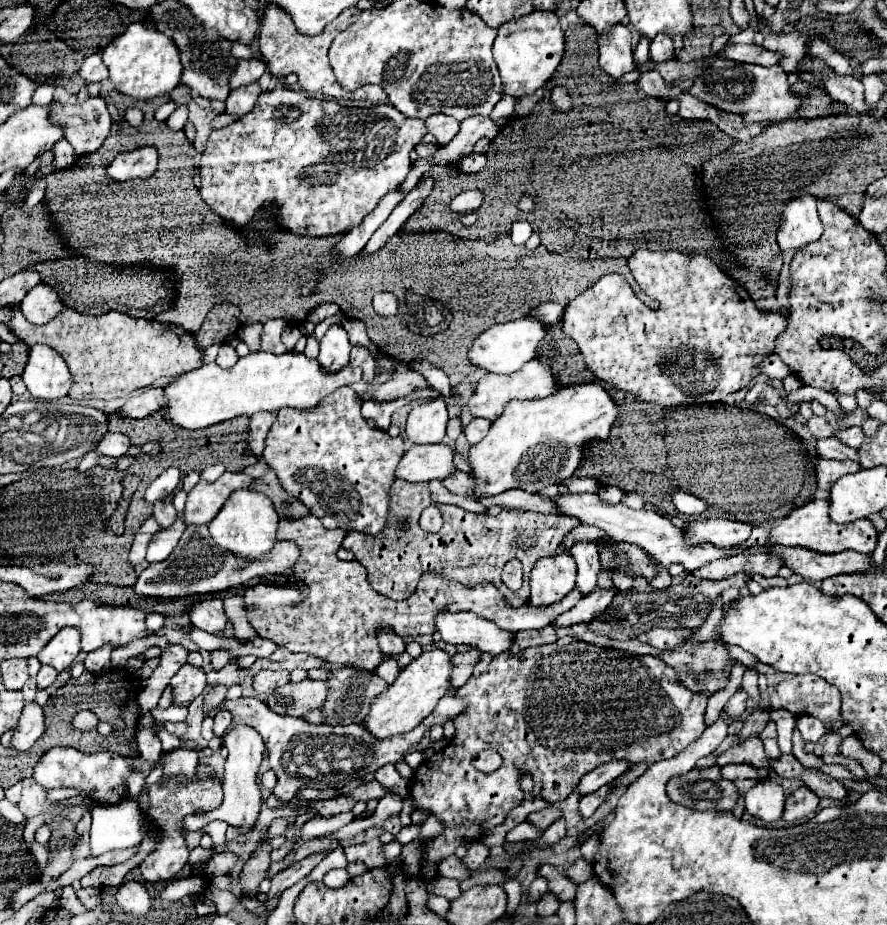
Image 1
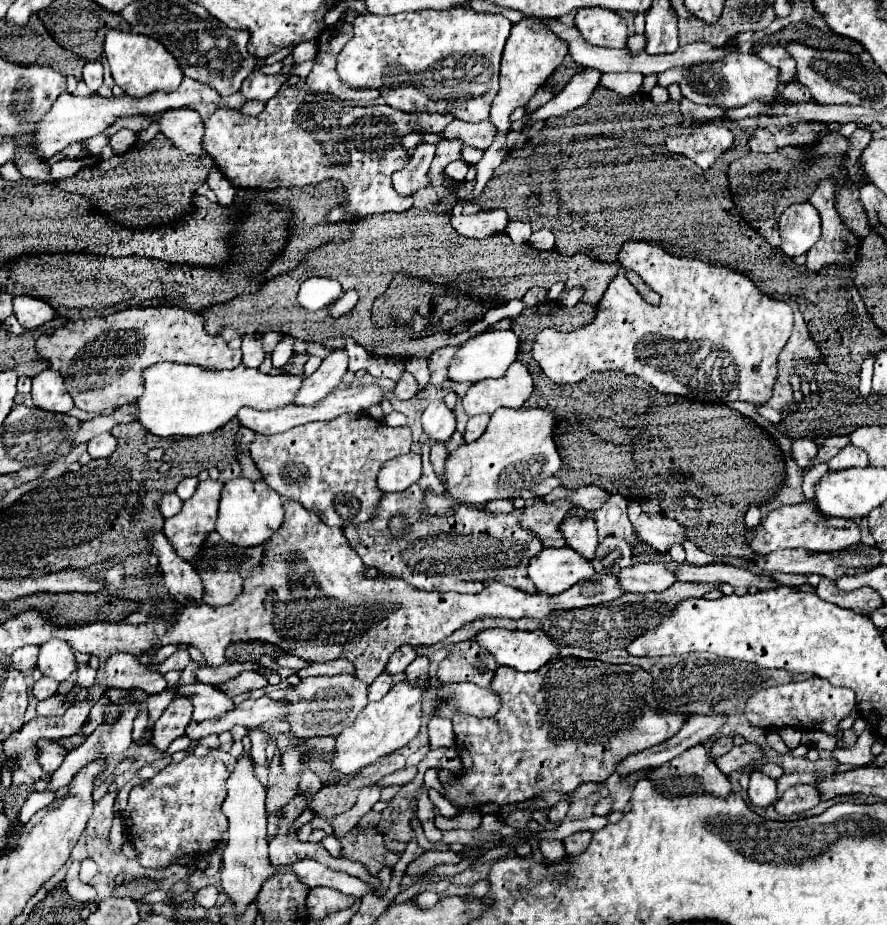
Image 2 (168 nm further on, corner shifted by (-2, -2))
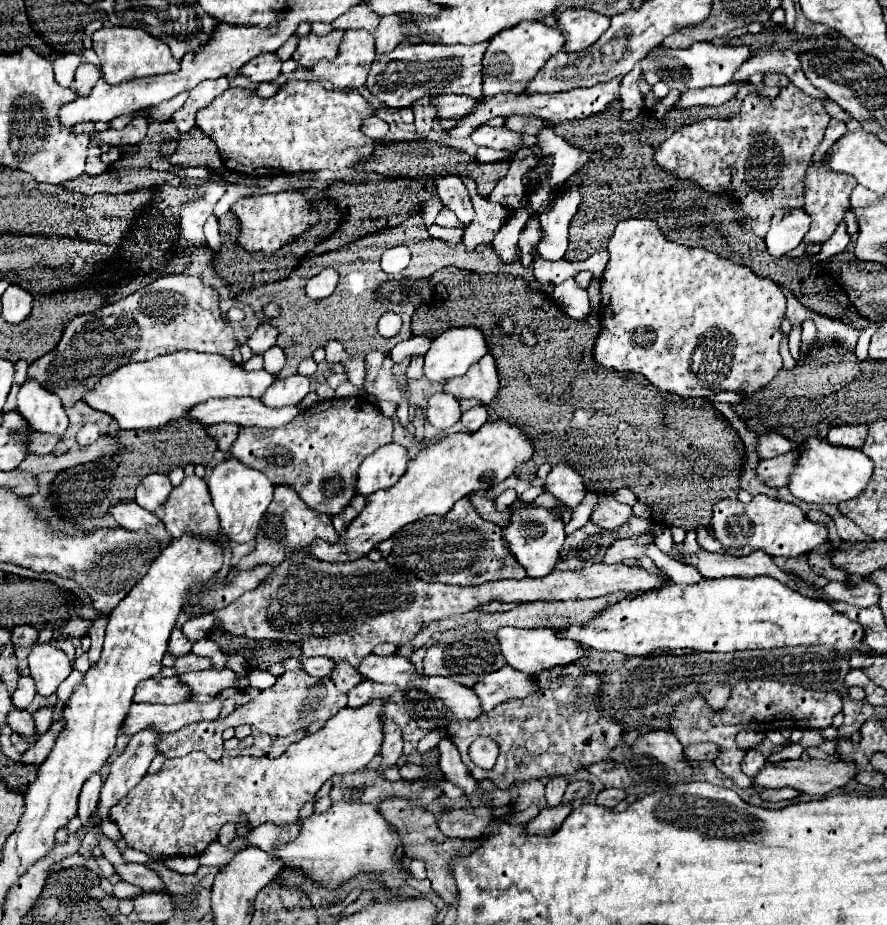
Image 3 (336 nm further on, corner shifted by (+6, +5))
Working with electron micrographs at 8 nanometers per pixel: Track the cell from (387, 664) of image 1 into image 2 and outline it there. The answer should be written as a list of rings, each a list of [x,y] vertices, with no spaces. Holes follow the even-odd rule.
[[[382,672],[372,684],[370,684],[370,690],[368,690],[368,700],[380,700],[388,694],[388,690],[392,688],[392,674],[388,672]]]

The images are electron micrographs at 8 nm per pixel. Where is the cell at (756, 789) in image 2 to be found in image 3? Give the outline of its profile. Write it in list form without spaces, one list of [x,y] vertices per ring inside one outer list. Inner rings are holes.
[[[750,749],[750,751],[746,751],[746,755],[742,759],[742,771],[748,777],[754,777],[764,767],[764,763],[766,763],[764,755],[760,751],[756,751],[756,749]]]

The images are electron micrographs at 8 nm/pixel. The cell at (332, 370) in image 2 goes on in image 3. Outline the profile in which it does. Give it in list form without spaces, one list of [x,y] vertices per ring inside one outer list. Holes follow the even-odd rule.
[[[292,375],[288,379],[276,379],[268,387],[264,397],[260,397],[260,401],[264,401],[264,405],[268,407],[280,409],[288,405],[298,405],[302,397],[308,395],[308,391],[310,391],[310,379],[302,375]]]

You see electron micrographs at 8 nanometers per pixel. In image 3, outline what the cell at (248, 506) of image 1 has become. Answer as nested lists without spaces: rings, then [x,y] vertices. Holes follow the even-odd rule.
[[[230,457],[212,469],[210,479],[208,479],[208,489],[210,489],[212,501],[218,511],[220,525],[222,525],[222,531],[226,533],[226,537],[236,543],[252,541],[256,537],[260,519],[264,517],[264,513],[272,501],[272,495],[274,495],[272,481],[262,471],[244,465],[236,457]]]

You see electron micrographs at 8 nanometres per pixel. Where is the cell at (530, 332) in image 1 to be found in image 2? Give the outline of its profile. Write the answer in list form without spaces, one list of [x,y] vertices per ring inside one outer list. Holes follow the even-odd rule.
[[[502,330],[502,332],[486,332],[476,338],[470,338],[460,350],[456,352],[450,368],[448,368],[448,378],[454,382],[478,382],[484,378],[500,378],[504,376],[506,368],[516,360],[518,350],[520,350],[520,338],[512,330]]]

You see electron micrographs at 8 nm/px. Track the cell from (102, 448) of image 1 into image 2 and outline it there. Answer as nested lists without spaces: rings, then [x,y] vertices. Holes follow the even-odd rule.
[[[100,434],[88,442],[88,454],[92,458],[108,458],[116,450],[116,438],[108,434]]]

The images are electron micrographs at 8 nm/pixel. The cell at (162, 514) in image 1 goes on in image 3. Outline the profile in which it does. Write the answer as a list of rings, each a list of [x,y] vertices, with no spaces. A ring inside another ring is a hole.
[[[158,473],[146,475],[136,487],[136,503],[148,511],[154,511],[168,499],[170,491],[172,491],[172,483],[168,481],[166,475],[158,475]]]

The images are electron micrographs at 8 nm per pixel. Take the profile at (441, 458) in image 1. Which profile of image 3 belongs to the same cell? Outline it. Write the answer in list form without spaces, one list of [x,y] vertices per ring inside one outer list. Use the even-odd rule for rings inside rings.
[[[390,443],[376,449],[362,461],[358,469],[356,493],[368,497],[378,489],[388,489],[396,485],[402,473],[406,471],[406,463],[408,463],[408,453],[402,445]]]

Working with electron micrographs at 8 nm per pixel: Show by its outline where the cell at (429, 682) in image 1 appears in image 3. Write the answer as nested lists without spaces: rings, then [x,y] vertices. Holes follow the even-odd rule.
[[[370,701],[368,705],[362,705],[362,707],[358,707],[358,709],[344,707],[344,709],[338,711],[336,717],[328,719],[326,725],[324,725],[318,733],[306,735],[304,739],[292,743],[278,759],[270,759],[270,757],[258,757],[258,759],[256,759],[256,757],[248,757],[248,755],[236,755],[236,757],[222,757],[220,761],[212,761],[212,759],[206,757],[206,753],[200,753],[200,751],[188,753],[186,757],[180,757],[180,759],[166,759],[164,765],[162,765],[162,769],[160,769],[158,773],[154,773],[154,775],[144,775],[144,779],[142,779],[124,799],[120,799],[120,801],[110,809],[110,817],[116,821],[116,825],[118,825],[120,833],[122,833],[122,837],[124,837],[124,841],[126,841],[132,849],[138,849],[138,851],[142,851],[142,853],[146,853],[146,855],[150,855],[150,857],[154,857],[154,859],[158,859],[158,857],[162,857],[162,855],[180,855],[180,857],[196,857],[196,855],[202,855],[202,853],[206,851],[206,847],[208,847],[212,841],[216,841],[220,827],[222,827],[224,823],[238,823],[240,817],[244,817],[244,819],[250,823],[252,829],[258,827],[258,825],[262,825],[262,823],[268,823],[268,821],[270,821],[270,823],[276,823],[276,825],[282,825],[282,823],[296,823],[296,821],[298,821],[298,811],[302,809],[302,805],[304,805],[306,801],[310,801],[310,799],[316,795],[316,791],[318,791],[328,779],[332,779],[334,775],[354,773],[354,771],[362,769],[374,755],[380,753],[380,745],[382,745],[382,721],[380,721],[380,717],[382,717],[382,715],[384,715],[384,705],[382,705],[382,701]]]

